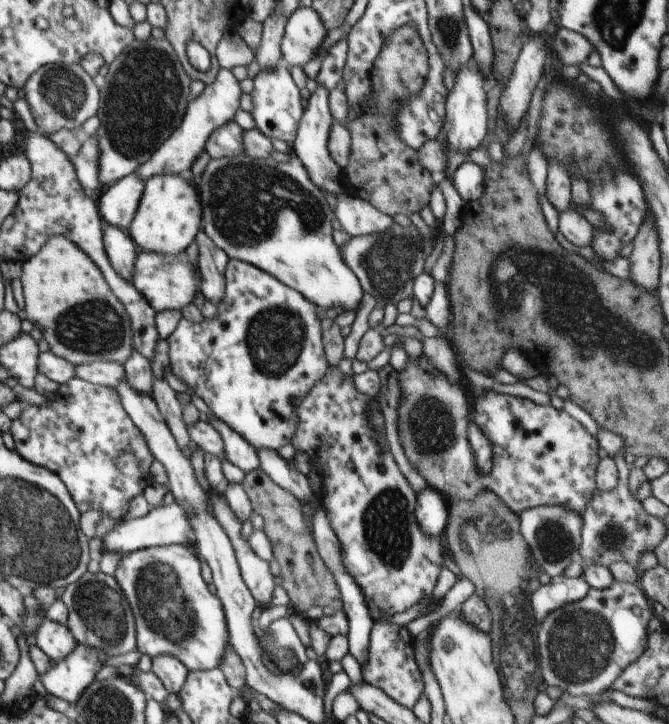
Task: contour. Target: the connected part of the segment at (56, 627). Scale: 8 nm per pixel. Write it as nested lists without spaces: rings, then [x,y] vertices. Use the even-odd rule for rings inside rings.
[[[46,618],[34,636],[36,646],[54,662],[64,660],[78,644],[65,624],[58,624]]]

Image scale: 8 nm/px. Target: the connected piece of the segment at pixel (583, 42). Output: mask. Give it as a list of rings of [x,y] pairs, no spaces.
[[[560,27],[556,32],[553,49],[564,65],[581,65],[594,50],[593,44],[583,34],[566,27]]]

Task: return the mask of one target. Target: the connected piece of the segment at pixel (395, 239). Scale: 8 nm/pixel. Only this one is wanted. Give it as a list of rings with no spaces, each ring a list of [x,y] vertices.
[[[392,223],[386,230],[369,235],[350,237],[342,247],[342,260],[360,281],[364,292],[377,299],[377,306],[397,305],[414,292],[414,279],[426,268],[422,234],[419,230],[404,229]]]

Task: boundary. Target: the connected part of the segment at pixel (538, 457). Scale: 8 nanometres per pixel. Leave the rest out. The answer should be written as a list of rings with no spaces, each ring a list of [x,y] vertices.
[[[483,390],[472,402],[470,418],[477,422],[493,448],[493,465],[486,490],[495,492],[517,515],[540,505],[562,505],[581,516],[597,488],[595,476],[600,460],[599,442],[586,431],[584,425],[563,409],[556,410],[552,405],[538,406],[529,399],[492,390]]]

